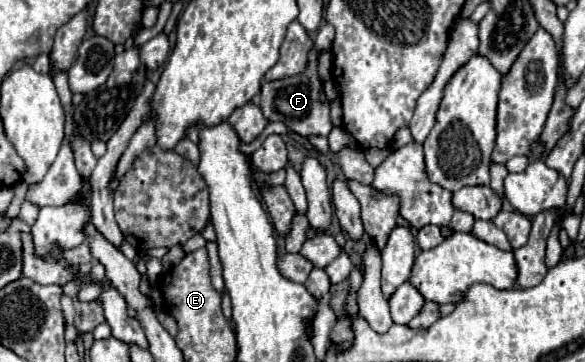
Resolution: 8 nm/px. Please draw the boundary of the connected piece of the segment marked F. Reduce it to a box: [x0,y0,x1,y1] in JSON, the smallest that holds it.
[261,48,333,136]

